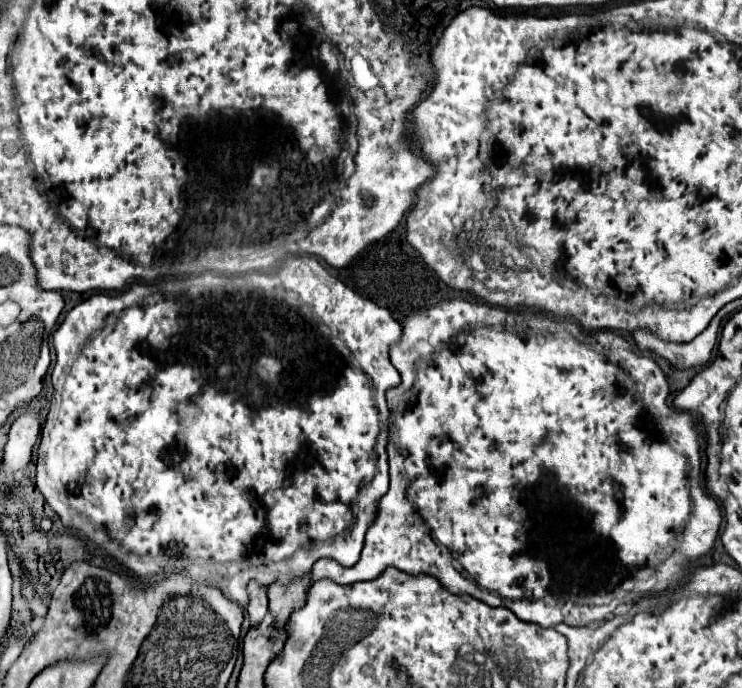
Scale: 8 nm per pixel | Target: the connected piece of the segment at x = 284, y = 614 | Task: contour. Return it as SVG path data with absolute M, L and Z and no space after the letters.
M302 576L290 584L272 584L268 588L268 612L274 618L274 626L286 624L290 614L306 602L306 592L310 588L310 576Z

